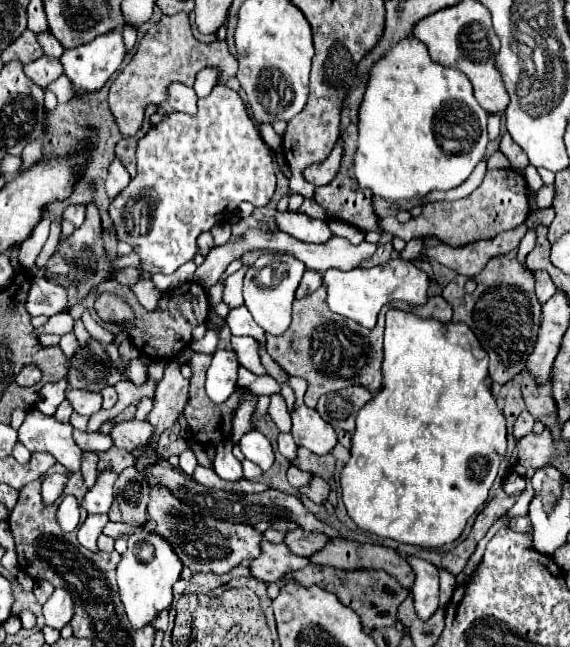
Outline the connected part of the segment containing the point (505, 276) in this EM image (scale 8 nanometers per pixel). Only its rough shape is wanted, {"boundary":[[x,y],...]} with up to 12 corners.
{"boundary":[[495,256],[455,276],[443,298],[487,350],[489,376],[505,384],[537,344],[535,276]]}

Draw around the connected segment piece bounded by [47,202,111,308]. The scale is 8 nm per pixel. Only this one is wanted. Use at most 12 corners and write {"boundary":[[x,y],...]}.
{"boundary":[[93,202],[47,262],[71,308],[111,276]]}

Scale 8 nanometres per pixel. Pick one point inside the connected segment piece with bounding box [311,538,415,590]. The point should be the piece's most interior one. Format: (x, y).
(348, 554)

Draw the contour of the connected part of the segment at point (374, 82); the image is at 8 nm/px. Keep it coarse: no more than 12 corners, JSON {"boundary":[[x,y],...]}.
{"boundary":[[415,36],[371,68],[355,176],[387,200],[463,184],[487,112]]}

